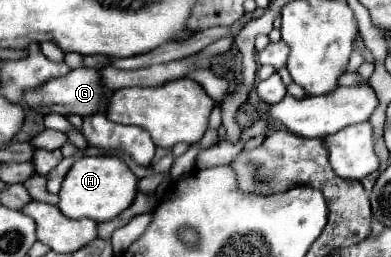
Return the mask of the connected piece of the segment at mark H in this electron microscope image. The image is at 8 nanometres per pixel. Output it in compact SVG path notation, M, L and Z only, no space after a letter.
M83 156L77 158L73 168L67 172L61 192L59 192L59 210L73 220L91 218L95 222L107 222L117 218L127 210L137 196L137 176L129 166L117 156Z

